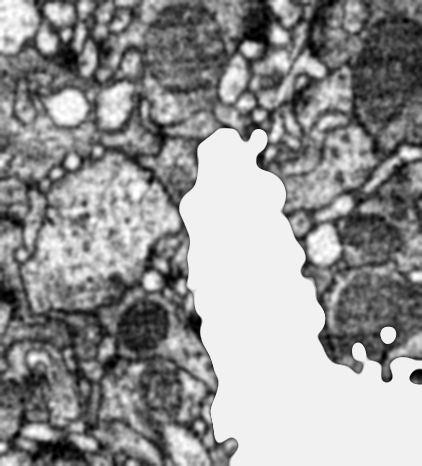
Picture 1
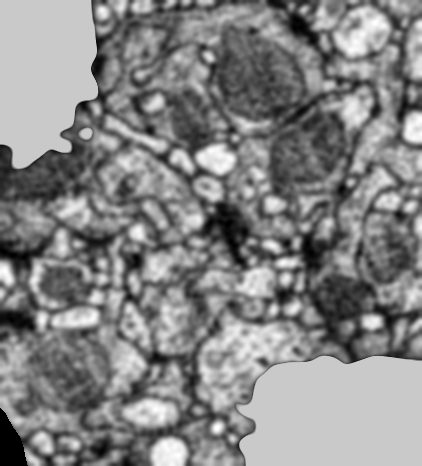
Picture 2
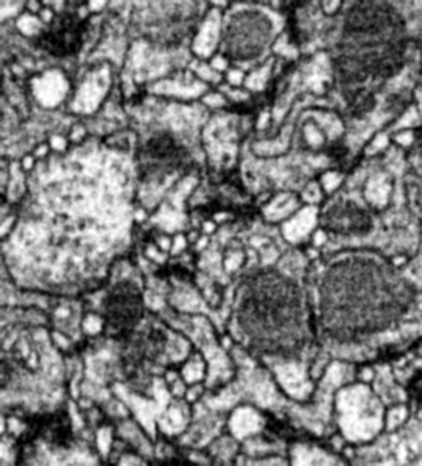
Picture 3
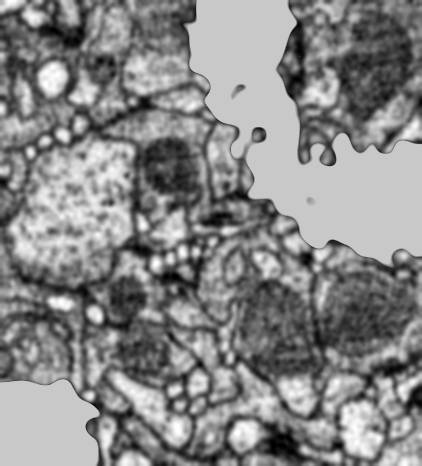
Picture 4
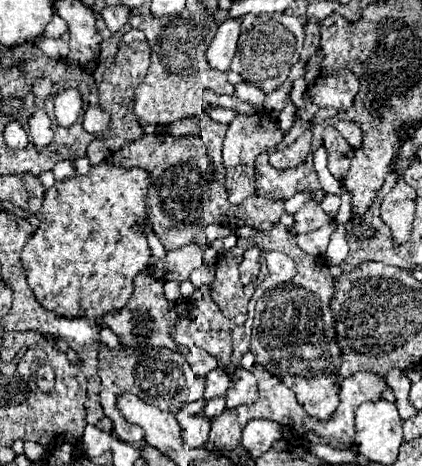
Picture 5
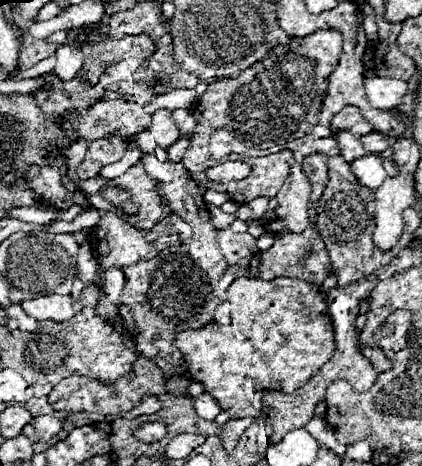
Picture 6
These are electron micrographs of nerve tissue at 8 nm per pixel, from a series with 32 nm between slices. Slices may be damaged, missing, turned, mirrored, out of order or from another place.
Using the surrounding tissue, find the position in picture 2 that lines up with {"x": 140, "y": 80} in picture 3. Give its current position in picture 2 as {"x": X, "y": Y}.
{"x": 146, "y": 365}

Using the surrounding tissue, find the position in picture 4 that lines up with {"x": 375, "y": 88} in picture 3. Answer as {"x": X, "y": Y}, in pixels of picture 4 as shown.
{"x": 380, "y": 102}

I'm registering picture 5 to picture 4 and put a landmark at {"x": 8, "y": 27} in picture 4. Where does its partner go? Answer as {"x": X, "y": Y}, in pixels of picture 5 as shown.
{"x": 24, "y": 55}

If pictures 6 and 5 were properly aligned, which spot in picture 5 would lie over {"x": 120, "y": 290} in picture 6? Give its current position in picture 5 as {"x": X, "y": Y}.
{"x": 208, "y": 114}

